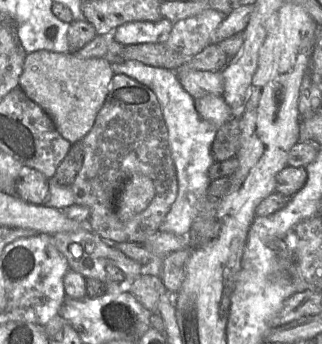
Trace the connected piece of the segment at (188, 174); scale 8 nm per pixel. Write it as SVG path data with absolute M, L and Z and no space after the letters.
M135 60L112 63L111 69L113 74L123 73L146 85L157 97L166 123L178 183L177 197L161 223L159 231L188 235L193 220L208 198L207 190L211 183L208 170L215 163L211 147L218 128L200 117L194 98L182 87L175 71Z

